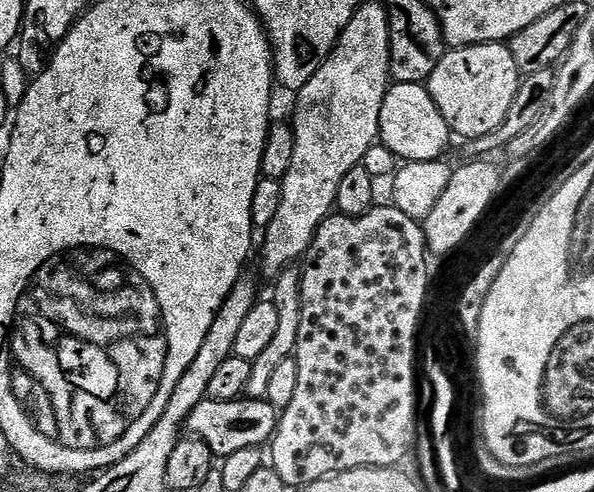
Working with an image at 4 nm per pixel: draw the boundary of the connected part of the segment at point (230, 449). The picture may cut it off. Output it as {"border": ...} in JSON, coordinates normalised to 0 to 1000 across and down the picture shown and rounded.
{"border":[[[404,807],[384,819],[345,809],[318,839],[311,868],[327,890],[350,909],[357,927],[377,933],[399,921],[399,913],[441,911],[463,882],[465,858],[466,831],[448,809]]]}

